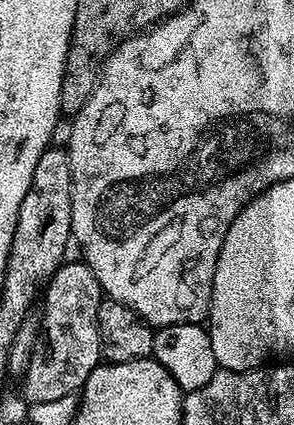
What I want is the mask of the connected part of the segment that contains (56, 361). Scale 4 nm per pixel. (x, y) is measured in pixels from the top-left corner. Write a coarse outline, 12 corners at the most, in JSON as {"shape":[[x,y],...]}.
{"shape":[[86,263],[46,280],[47,351],[22,372],[28,404],[75,395],[101,362],[105,298]]}

